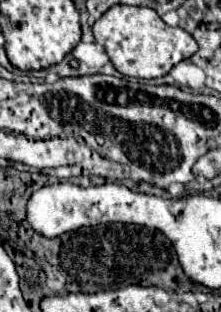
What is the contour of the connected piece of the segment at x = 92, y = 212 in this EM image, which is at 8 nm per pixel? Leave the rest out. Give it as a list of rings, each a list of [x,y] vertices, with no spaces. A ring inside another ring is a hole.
[[[55,183],[45,185],[31,195],[27,203],[27,219],[31,227],[45,237],[57,237],[61,233],[75,231],[87,225],[115,222],[145,225],[149,229],[159,229],[163,235],[167,235],[167,199],[135,193],[121,183],[103,183],[87,189],[71,183]]]

